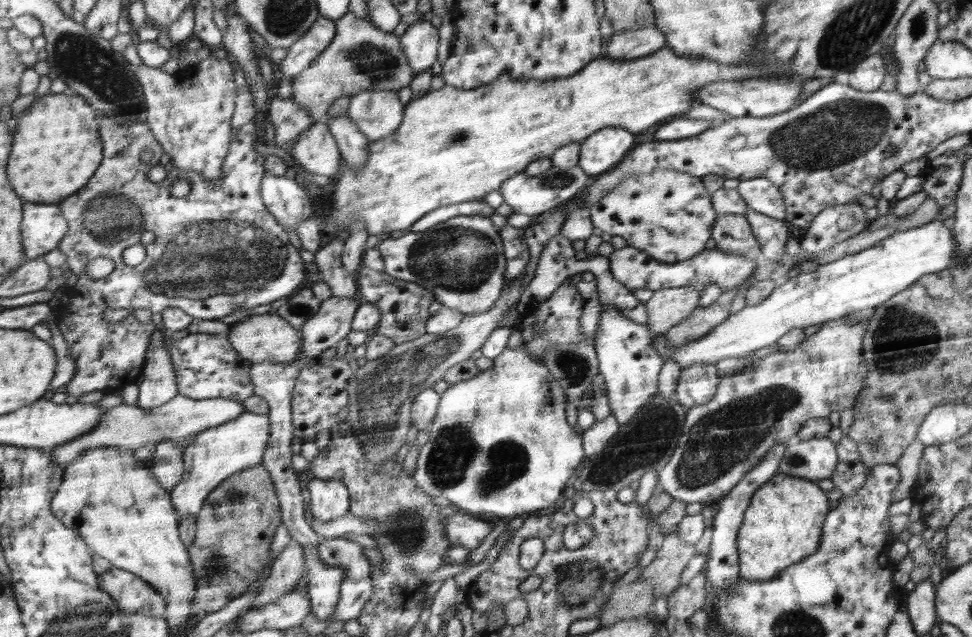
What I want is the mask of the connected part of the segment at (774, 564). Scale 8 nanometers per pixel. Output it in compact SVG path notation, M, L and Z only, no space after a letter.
M780 473L752 495L739 529L740 575L750 581L765 581L806 559L820 546L822 526L828 515L828 496L816 482Z

